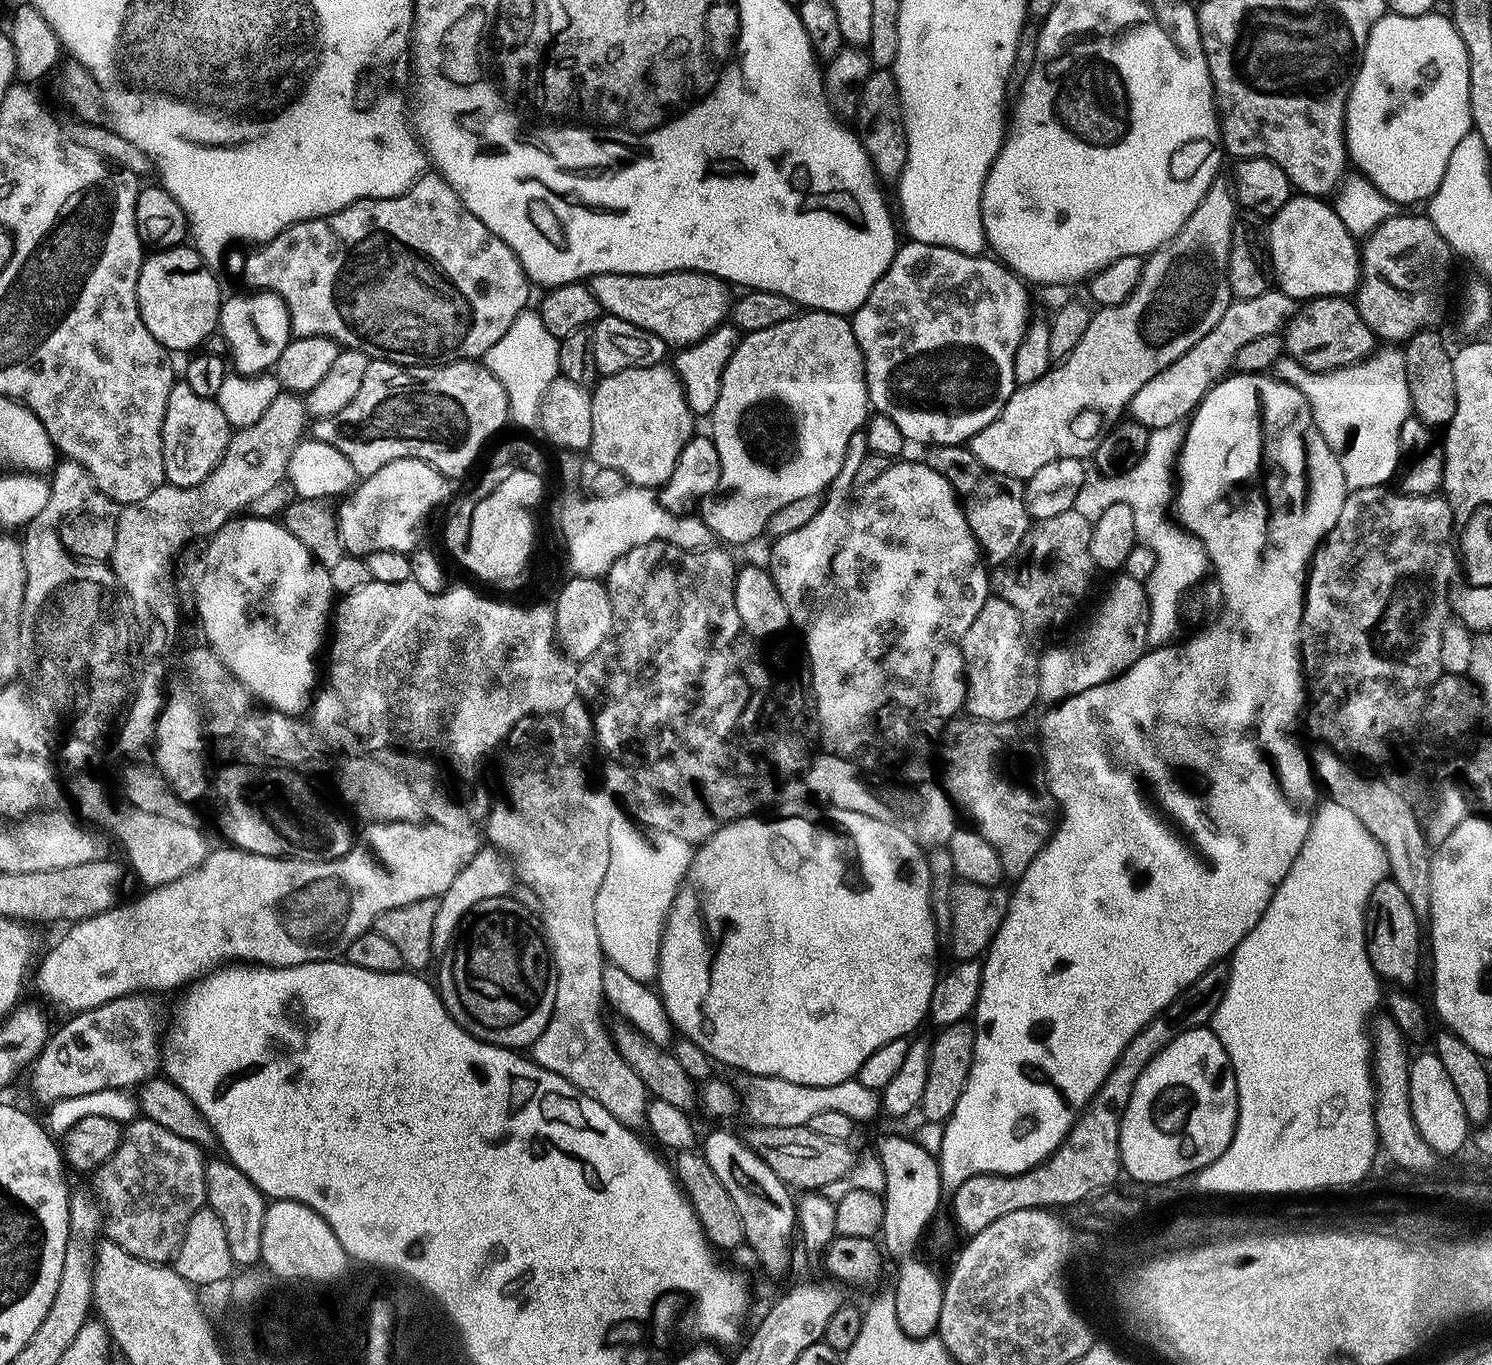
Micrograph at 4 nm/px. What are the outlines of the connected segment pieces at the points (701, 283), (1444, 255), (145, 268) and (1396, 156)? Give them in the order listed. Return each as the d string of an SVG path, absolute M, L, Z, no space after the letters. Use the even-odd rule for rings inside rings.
M603 272L591 277L590 291L607 315L617 316L642 330L652 332L669 346L697 344L702 338L706 338L725 323L730 312L729 285L725 281L719 280L718 277L710 276L705 272L659 272L653 276Z
M1427 215L1388 216L1362 244L1362 271L1354 293L1354 303L1362 322L1381 341L1403 342L1415 332L1435 329L1444 320L1444 291L1448 288L1448 271L1452 268L1454 253L1441 239Z
M192 246L156 250L140 266L136 278L136 305L140 308L140 318L146 330L169 353L184 352L187 348L196 348L212 331L217 331L220 319L220 284L208 272L200 255Z
M1433 10L1425 16L1397 16L1385 14L1370 30L1368 41L1364 47L1364 55L1354 73L1354 79L1348 94L1348 111L1346 113L1346 149L1348 159L1357 164L1359 175L1362 175L1396 206L1401 204L1416 204L1427 201L1436 187L1442 182L1442 174L1446 174L1446 162L1450 162L1450 154L1454 154L1454 146L1462 142L1467 132L1473 131L1472 111L1470 110L1470 72L1468 70L1468 55L1464 43L1456 27L1452 25L1447 15L1439 16L1439 11Z

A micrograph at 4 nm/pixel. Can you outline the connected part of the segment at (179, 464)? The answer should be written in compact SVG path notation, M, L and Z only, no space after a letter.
M176 382L170 390L170 398L166 398L165 418L160 433L164 479L167 483L185 488L198 486L198 482L205 480L214 466L218 466L228 445L230 425L215 400L198 398L188 384Z

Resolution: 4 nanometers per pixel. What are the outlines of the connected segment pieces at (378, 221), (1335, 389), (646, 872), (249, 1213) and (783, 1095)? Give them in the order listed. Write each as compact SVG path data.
M438 174L418 176L407 190L385 200L356 200L342 210L331 212L329 216L320 216L317 220L303 220L292 224L259 250L249 252L252 253L249 254L248 261L244 264L244 272L248 276L254 275L255 272L264 272L263 287L265 289L284 298L309 296L312 300L321 300L324 303L324 308L320 308L316 312L315 335L331 337L345 349L375 354L385 361L401 366L416 366L421 362L439 366L451 364L453 360L483 358L490 350L490 346L494 346L494 342L498 342L498 338L502 338L502 334L506 334L506 330L510 330L514 318L518 318L518 314L525 311L527 304L524 303L528 300L528 288L530 289L530 282L521 270L516 256L482 221L474 218L465 210L455 192Z
M1396 346L1382 348L1366 360L1332 372L1311 372L1291 358L1277 360L1274 369L1277 380L1294 386L1306 398L1312 417L1336 453L1352 490L1387 485L1396 467L1402 464L1400 431L1412 412L1404 353Z
M617 814L610 822L610 866L606 866L606 878L602 878L598 898L594 898L594 939L600 943L607 963L618 966L618 970L626 970L626 974L638 978L638 982L652 984L660 970L660 939L664 923L680 883L688 873L694 848L678 838L678 834L649 830L635 822L624 814Z
M219 1158L220 1160L209 1159L204 1166L204 1181L206 1182L207 1207L218 1214L222 1220L222 1226L226 1228L226 1238L230 1244L230 1258L233 1265L252 1266L260 1260L260 1231L261 1213L256 1213L256 1207L262 1201L262 1193L255 1182L237 1168L231 1160Z
M737 1075L734 1091L739 1107L744 1107L744 1116L752 1126L806 1126L814 1114L822 1110L838 1110L854 1122L872 1120L882 1108L882 1100L873 1089L862 1086L855 1078L838 1082L834 1086L802 1086L786 1082L777 1076Z

